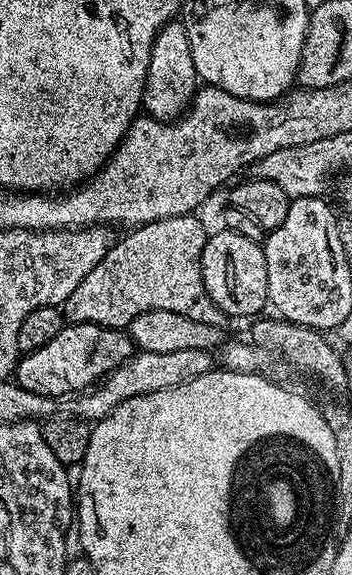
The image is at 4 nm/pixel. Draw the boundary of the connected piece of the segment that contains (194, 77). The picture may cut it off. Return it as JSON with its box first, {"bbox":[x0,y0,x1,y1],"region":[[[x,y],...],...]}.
{"bbox":[142,18,199,120],"region":[[[175,18],[159,30],[152,42],[152,54],[142,95],[145,115],[154,120],[177,120],[190,107],[199,87],[196,62],[192,62],[192,46],[188,46],[186,28],[182,25],[181,19]]]}

